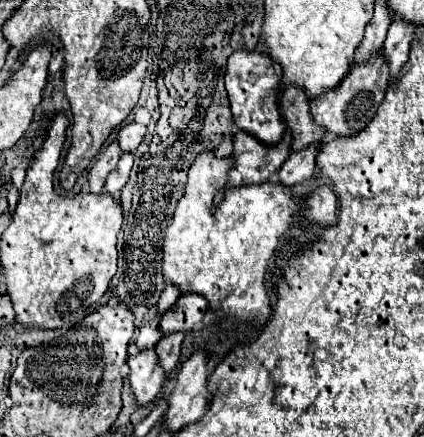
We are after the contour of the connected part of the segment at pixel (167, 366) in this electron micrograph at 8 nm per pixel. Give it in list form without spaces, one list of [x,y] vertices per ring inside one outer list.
[[[173,333],[173,335],[161,337],[161,341],[155,347],[159,365],[163,367],[163,371],[167,375],[171,375],[175,371],[175,367],[177,367],[177,361],[179,361],[179,355],[181,355],[181,343],[183,343],[183,335]]]

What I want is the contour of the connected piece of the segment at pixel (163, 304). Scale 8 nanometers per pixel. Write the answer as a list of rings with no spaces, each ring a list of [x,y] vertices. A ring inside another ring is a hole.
[[[167,285],[159,297],[159,305],[157,305],[157,311],[159,313],[165,313],[169,311],[169,307],[179,299],[179,289],[175,285]]]

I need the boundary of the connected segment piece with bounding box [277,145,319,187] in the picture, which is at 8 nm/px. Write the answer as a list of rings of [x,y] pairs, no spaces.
[[[313,145],[309,149],[303,149],[299,153],[291,153],[287,161],[281,165],[277,177],[279,183],[285,187],[293,187],[305,179],[309,179],[315,173],[315,155],[319,149]]]

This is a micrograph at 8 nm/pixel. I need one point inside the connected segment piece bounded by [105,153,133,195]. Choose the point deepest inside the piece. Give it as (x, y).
(116, 181)

